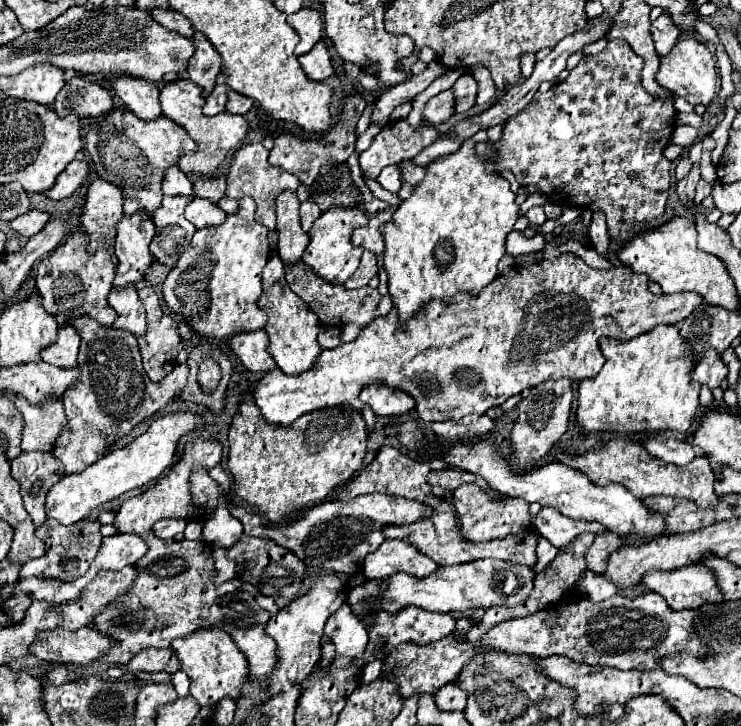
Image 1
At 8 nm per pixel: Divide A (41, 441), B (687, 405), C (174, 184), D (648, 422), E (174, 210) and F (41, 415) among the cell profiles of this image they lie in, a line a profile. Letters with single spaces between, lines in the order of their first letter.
A F
B D
C
E

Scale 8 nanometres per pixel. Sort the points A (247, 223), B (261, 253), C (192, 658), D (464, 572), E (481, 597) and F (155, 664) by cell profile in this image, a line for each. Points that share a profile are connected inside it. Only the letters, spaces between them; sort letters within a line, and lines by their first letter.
A B
C
D E
F

